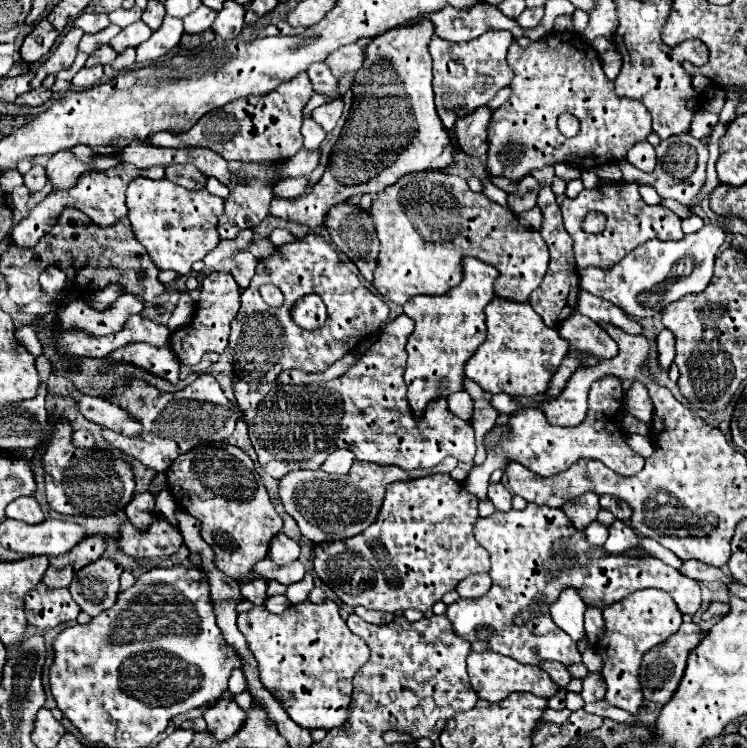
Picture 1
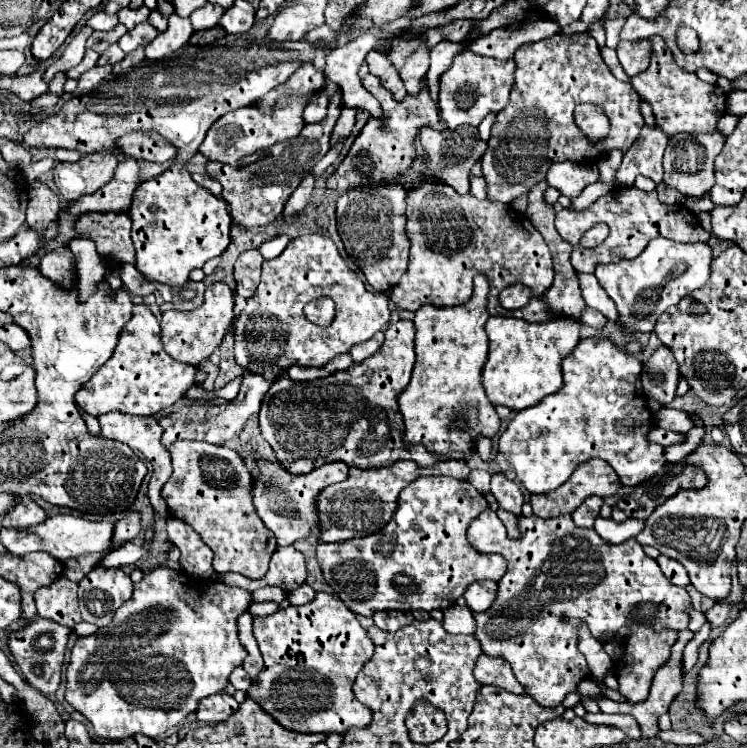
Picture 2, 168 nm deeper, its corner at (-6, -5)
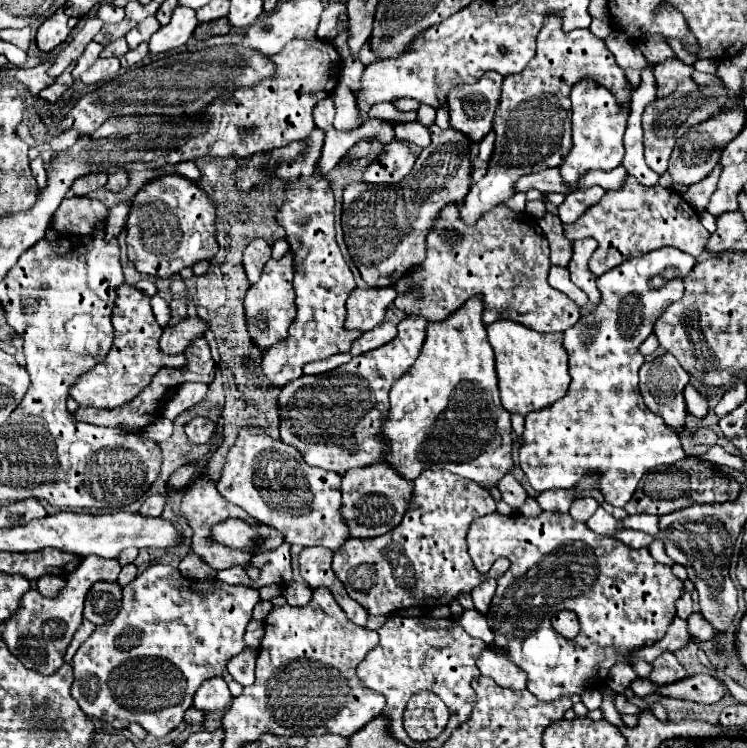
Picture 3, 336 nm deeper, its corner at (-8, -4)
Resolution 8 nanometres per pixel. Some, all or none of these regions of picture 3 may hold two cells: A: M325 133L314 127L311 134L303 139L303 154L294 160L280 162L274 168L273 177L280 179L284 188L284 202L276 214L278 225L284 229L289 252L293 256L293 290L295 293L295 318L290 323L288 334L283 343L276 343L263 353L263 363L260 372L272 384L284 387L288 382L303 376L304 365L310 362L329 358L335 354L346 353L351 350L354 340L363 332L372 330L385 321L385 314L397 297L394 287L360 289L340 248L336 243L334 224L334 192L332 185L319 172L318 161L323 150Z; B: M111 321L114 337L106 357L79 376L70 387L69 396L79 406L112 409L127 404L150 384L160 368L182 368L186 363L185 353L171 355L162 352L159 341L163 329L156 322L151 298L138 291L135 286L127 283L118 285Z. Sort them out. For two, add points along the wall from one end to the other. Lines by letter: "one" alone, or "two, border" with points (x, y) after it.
A: two, border (356, 286), (345, 302), (344, 326), (362, 332)
B: one

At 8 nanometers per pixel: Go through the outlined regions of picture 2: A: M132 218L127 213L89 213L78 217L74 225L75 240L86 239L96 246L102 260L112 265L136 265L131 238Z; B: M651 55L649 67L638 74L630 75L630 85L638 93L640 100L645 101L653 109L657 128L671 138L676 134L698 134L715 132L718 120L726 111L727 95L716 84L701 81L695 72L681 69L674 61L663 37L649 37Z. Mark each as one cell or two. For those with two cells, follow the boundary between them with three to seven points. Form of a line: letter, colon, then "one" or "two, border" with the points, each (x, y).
A: one
B: one

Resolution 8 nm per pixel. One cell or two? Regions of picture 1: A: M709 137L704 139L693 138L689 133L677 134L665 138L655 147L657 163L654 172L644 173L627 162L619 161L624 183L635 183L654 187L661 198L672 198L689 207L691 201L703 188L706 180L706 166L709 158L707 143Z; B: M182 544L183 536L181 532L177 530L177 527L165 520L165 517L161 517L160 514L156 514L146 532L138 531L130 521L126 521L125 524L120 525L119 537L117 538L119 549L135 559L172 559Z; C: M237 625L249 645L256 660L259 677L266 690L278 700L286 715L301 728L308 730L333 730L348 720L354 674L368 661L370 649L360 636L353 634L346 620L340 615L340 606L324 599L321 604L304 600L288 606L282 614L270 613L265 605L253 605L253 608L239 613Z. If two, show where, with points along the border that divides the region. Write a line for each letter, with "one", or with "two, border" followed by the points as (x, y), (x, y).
A: one
B: one
C: one

